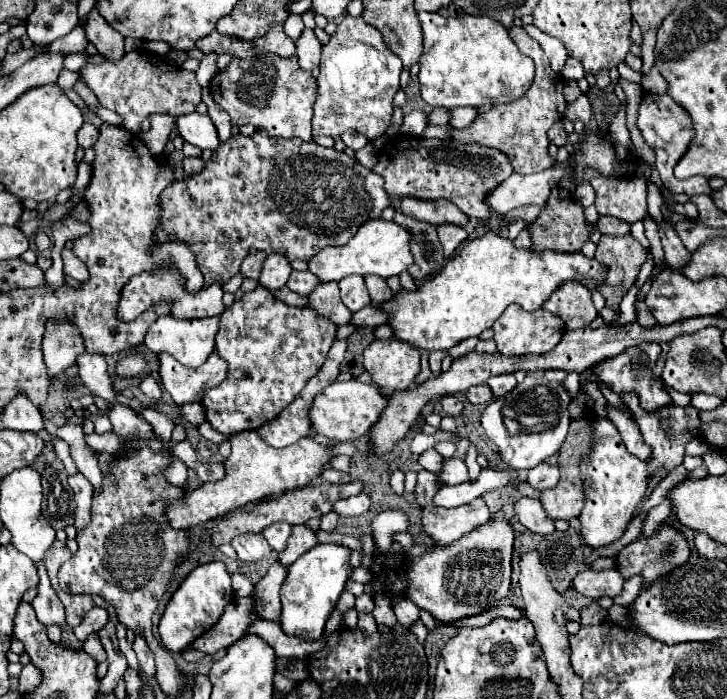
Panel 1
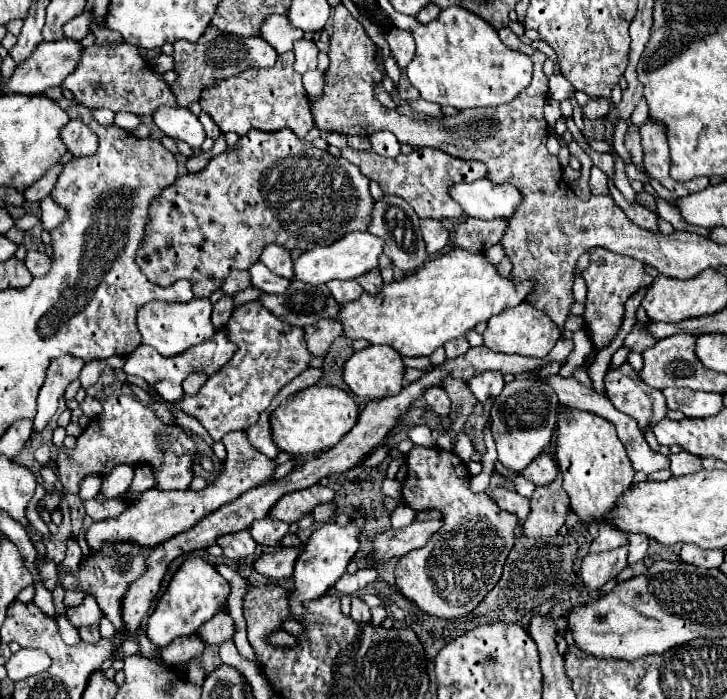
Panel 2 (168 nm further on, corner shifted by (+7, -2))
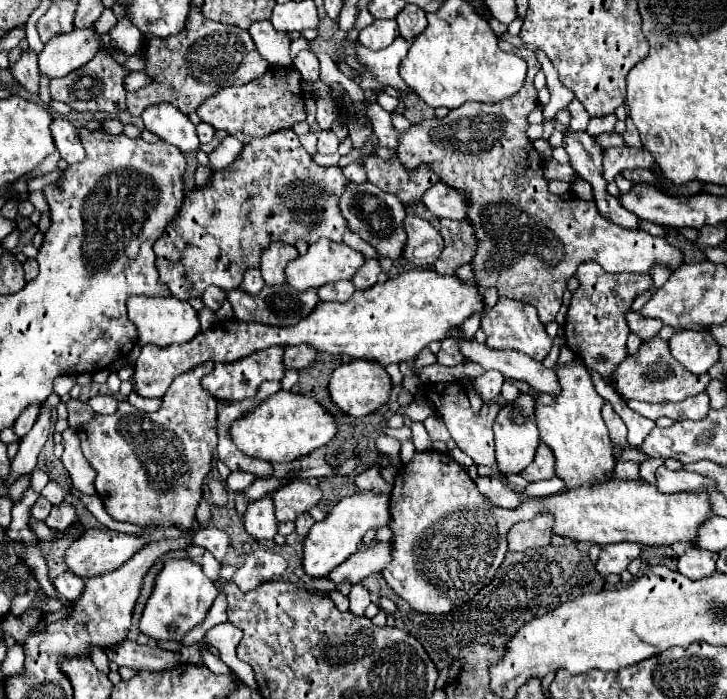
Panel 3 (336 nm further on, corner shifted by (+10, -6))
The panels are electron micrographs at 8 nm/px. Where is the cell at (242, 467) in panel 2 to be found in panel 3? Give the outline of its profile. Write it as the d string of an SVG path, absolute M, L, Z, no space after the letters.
M91 527L85 529L85 533L71 543L67 549L67 567L79 575L79 577L95 577L95 575L105 575L109 571L115 571L121 567L127 559L131 559L149 539L143 533L123 533L115 529L105 529L105 527Z

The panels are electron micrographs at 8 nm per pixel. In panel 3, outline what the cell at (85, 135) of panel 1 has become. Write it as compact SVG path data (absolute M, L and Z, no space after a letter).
M55 117L53 125L51 125L51 133L53 133L55 147L61 153L63 161L67 161L71 165L71 163L79 163L85 159L85 147L79 139L77 127L71 121L67 121L63 117Z

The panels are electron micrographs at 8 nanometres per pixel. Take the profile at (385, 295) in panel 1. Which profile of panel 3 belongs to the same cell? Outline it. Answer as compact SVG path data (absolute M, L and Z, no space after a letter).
M367 259L365 265L353 275L353 285L355 289L369 289L377 283L379 279L379 273L381 273L381 267L379 267L379 261L377 259Z

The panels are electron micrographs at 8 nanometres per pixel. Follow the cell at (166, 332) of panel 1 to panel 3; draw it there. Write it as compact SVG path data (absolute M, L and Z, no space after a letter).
M131 297L127 301L127 315L135 323L139 333L139 347L145 345L157 345L157 347L169 347L191 341L199 333L199 317L197 311L187 303L179 301L177 297L159 299L159 297Z

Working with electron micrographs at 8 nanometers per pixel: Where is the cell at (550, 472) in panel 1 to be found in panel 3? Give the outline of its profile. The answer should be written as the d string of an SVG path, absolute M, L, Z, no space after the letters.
M541 443L539 449L537 449L537 455L535 455L535 459L533 459L533 463L529 463L529 465L523 469L521 477L527 479L527 481L551 479L551 477L555 477L555 469L553 469L553 467L555 467L555 457L553 457L553 453L547 449L547 445Z

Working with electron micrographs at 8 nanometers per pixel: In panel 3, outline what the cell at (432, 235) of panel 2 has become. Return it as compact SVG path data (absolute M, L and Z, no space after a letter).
M409 213L403 221L407 231L405 257L415 267L433 267L443 249L443 239L439 231L425 219Z

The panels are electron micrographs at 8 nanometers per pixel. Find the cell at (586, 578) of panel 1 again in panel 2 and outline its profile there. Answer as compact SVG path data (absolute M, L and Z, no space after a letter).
M628 545L604 551L604 553L588 553L582 561L582 579L588 589L600 589L604 583L614 579L626 565Z

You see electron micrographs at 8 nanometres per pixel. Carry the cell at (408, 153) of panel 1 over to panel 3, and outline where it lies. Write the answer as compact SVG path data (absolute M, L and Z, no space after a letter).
M371 155L361 161L367 171L369 183L377 185L385 193L397 195L397 199L405 205L419 203L425 189L439 183L441 177L429 169L429 165L421 165L417 169L407 169L399 159L383 161L377 155Z

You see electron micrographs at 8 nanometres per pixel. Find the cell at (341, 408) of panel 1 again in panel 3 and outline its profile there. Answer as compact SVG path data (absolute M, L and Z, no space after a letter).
M279 391L265 399L253 413L245 415L231 427L235 445L253 457L261 457L269 463L289 463L309 455L311 451L327 445L337 435L335 417L313 397L305 397L293 391Z

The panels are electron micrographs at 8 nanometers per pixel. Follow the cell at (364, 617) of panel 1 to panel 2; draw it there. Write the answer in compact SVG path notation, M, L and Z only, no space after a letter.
M354 595L354 597L352 597L352 613L350 613L350 615L352 615L352 619L358 621L358 623L364 623L364 621L368 623L368 621L370 621L370 607L368 607L358 595Z

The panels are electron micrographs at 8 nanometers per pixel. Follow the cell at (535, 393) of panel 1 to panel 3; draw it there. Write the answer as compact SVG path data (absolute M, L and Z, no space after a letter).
M521 393L515 401L509 401L501 407L495 423L495 453L497 453L497 467L501 473L521 473L535 457L539 445L539 431L535 419L535 397L531 393Z

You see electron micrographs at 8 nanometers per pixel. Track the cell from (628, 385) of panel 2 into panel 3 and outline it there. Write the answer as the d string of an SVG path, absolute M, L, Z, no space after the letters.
M585 261L577 267L575 279L579 281L573 293L567 319L565 319L565 341L571 351L589 367L595 369L609 385L613 385L613 375L621 361L627 357L627 337L629 327L625 313L631 309L635 297L653 289L649 273L607 273L599 263Z

